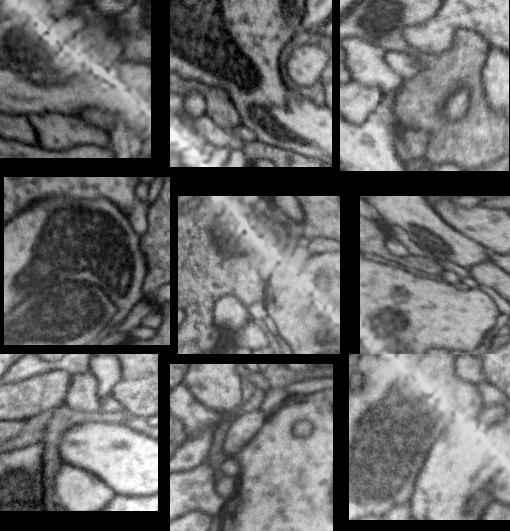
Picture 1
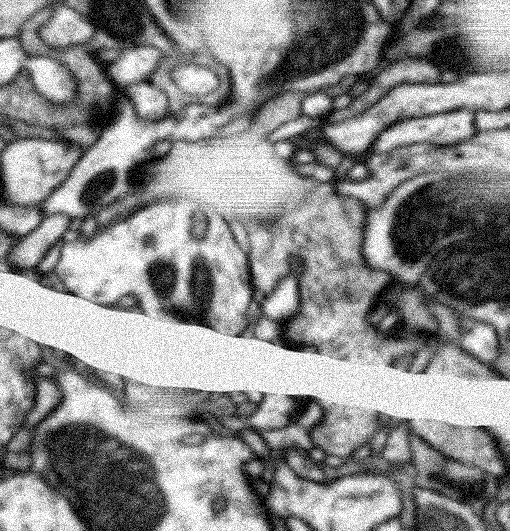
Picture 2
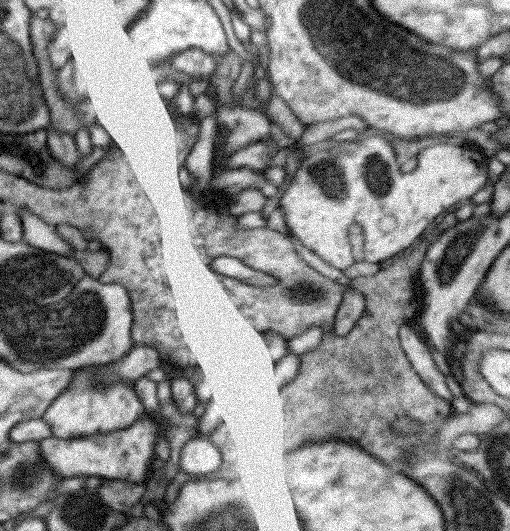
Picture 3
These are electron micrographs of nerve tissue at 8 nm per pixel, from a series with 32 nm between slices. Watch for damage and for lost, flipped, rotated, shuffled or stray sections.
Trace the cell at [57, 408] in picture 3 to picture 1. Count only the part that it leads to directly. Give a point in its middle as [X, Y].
[58, 132]

